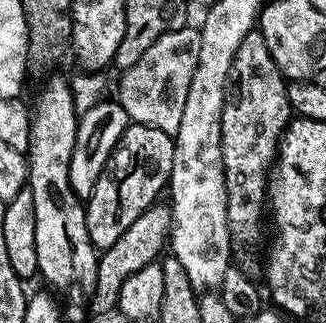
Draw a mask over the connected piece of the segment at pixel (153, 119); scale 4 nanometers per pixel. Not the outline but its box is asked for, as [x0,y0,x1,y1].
[118,26,201,134]

